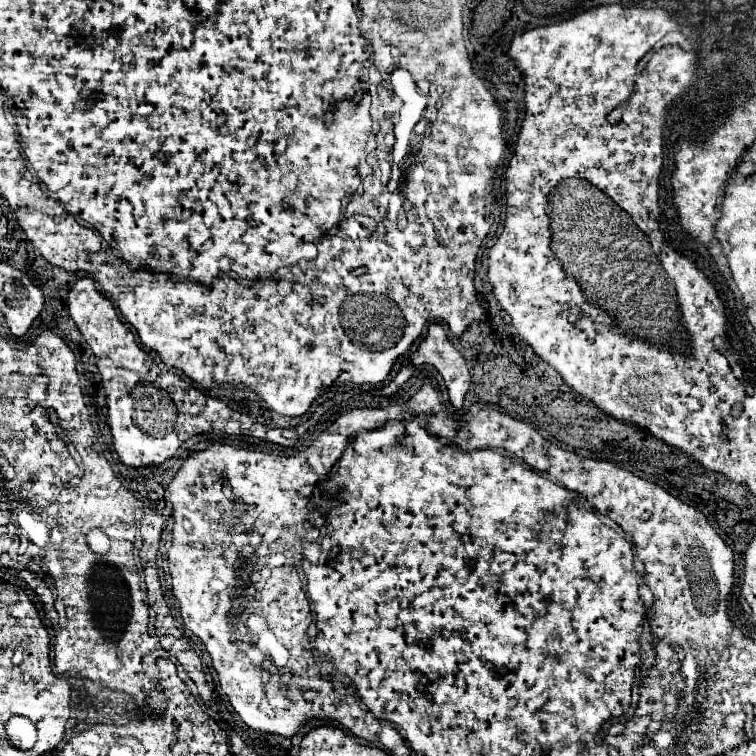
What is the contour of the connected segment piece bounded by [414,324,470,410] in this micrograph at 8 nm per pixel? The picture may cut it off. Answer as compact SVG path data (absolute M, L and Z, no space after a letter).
M432 324L420 350L416 352L414 364L430 364L444 378L450 394L450 402L456 410L462 408L464 396L470 388L470 372L462 354L448 342L448 336L440 324Z

